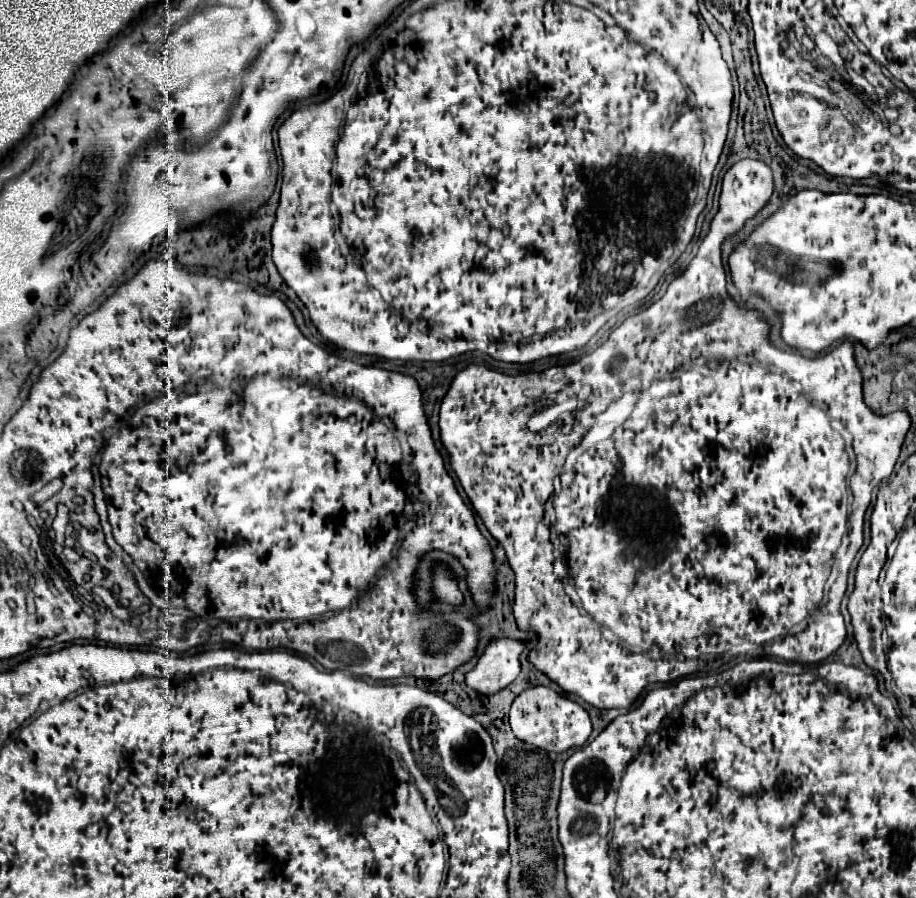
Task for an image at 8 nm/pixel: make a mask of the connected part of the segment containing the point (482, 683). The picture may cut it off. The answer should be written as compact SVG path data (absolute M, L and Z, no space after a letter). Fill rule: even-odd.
M496 636L478 656L478 664L470 672L466 672L466 686L484 696L500 692L520 674L522 650L524 642L506 636Z

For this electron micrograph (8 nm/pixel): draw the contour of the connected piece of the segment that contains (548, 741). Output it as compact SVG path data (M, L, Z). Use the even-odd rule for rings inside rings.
M546 686L526 688L514 698L512 708L510 708L510 726L518 740L528 742L538 749L556 753L584 745L593 729L588 712L578 702Z

